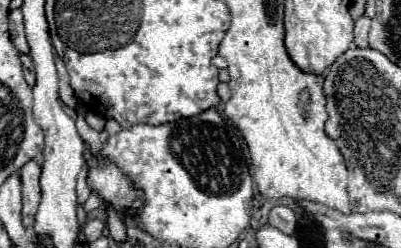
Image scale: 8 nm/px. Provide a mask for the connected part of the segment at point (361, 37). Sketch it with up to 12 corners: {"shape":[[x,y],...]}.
{"shape":[[369,18],[355,22],[355,46],[367,48]]}

